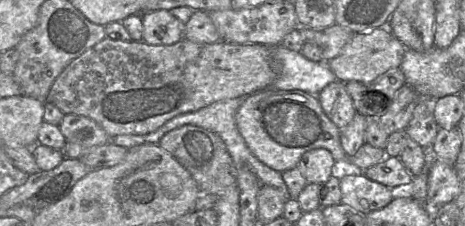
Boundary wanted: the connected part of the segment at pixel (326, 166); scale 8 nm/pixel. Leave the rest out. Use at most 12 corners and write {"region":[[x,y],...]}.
{"region":[[328,149],[305,152],[297,167],[308,183],[323,185],[336,172]]}

